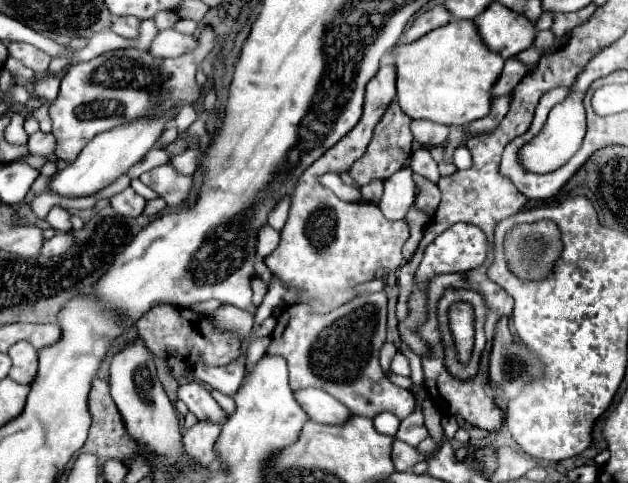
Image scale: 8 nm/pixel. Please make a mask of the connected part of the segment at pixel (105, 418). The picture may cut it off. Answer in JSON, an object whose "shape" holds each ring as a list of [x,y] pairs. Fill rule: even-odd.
{"shape":[[[96,379],[92,383],[88,407],[92,413],[92,427],[82,453],[94,453],[98,459],[102,459],[102,463],[106,459],[130,459],[140,447],[128,437],[106,381]]]}

